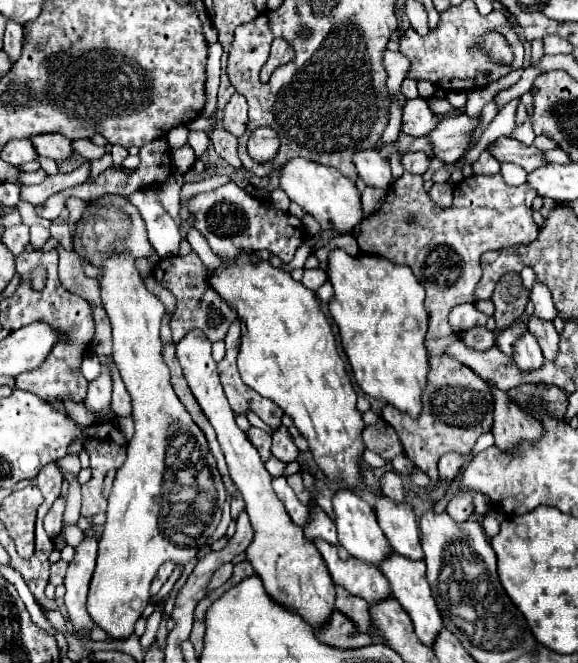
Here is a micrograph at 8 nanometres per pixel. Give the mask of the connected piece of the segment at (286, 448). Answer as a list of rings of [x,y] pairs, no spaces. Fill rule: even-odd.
[[[280,426],[278,430],[272,432],[272,456],[282,460],[284,464],[296,462],[296,458],[298,458],[298,448],[294,446],[292,436],[284,426]]]

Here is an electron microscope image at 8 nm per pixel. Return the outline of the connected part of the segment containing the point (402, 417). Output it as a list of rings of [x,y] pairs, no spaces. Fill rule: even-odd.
[[[432,356],[428,360],[430,372],[426,380],[426,392],[422,392],[422,412],[418,420],[406,416],[406,412],[386,404],[382,408],[382,418],[396,430],[404,454],[420,468],[424,470],[432,482],[438,480],[438,460],[446,452],[460,452],[470,454],[478,436],[490,432],[494,420],[494,396],[490,392],[490,386],[474,374],[464,364],[456,362],[450,356]]]

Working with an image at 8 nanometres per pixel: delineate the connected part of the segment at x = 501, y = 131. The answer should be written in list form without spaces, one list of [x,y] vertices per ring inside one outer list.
[[[520,98],[508,102],[508,104],[498,112],[498,116],[486,126],[486,130],[482,132],[480,140],[476,142],[476,146],[466,154],[466,162],[468,164],[472,165],[472,162],[476,160],[476,156],[478,156],[482,150],[486,150],[488,144],[492,144],[498,136],[508,136],[508,134],[516,128],[516,124],[514,124],[514,114],[516,114],[518,104],[520,104]]]

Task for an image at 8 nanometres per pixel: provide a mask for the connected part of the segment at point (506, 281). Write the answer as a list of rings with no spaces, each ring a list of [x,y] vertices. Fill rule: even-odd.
[[[504,274],[492,294],[492,302],[496,306],[494,320],[496,320],[496,334],[502,328],[508,328],[516,322],[528,304],[528,292],[522,284],[520,274]]]

